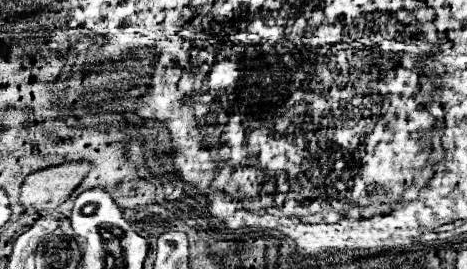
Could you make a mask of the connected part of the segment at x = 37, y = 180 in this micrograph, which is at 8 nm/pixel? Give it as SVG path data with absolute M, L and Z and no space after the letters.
M71 161L39 169L27 175L21 185L21 197L19 197L23 211L29 211L31 207L39 213L53 211L73 193L73 189L81 183L87 171L89 163Z

